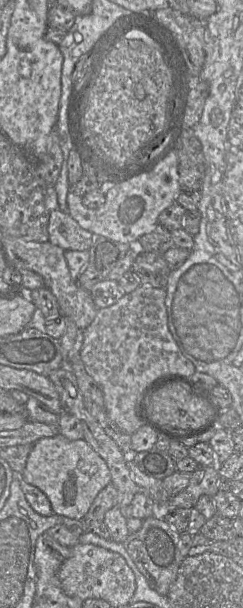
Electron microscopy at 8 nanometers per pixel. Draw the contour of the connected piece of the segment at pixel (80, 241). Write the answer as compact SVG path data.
M60 209L50 212L49 242L65 251L89 250L98 235L83 229L70 215Z

